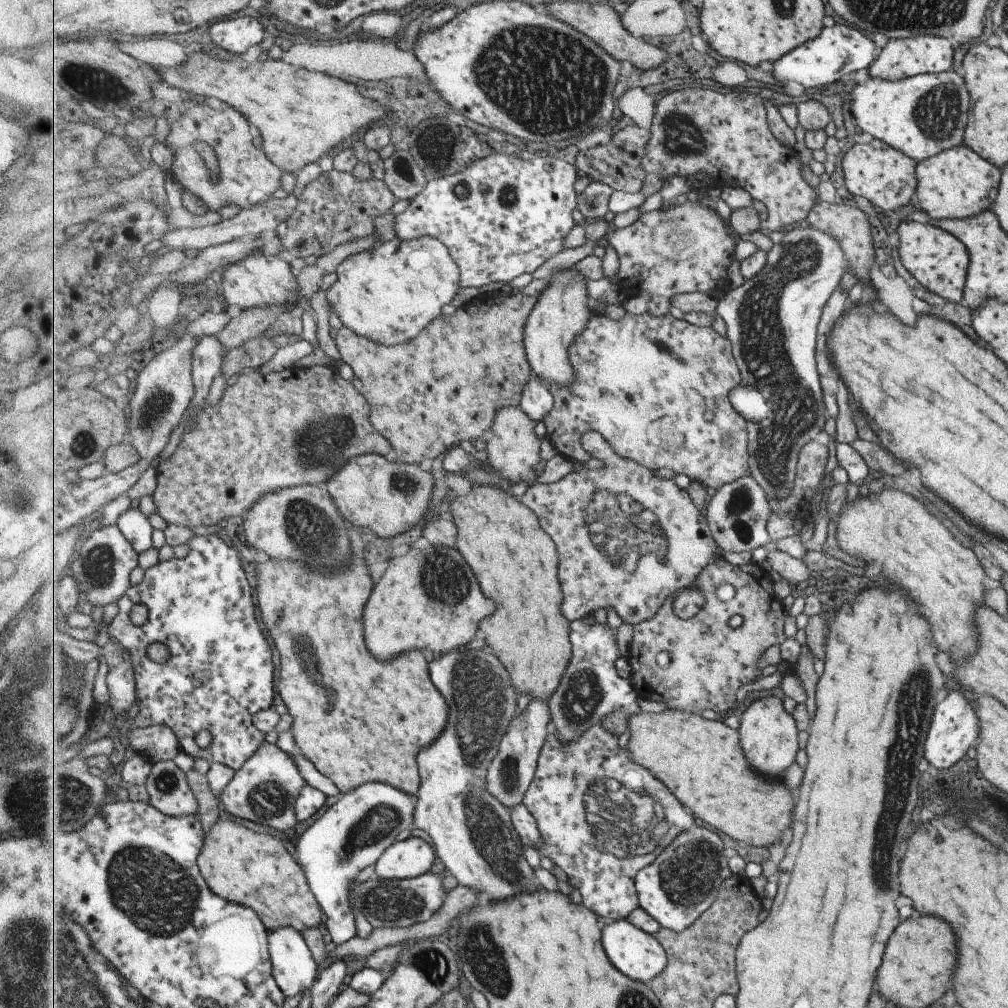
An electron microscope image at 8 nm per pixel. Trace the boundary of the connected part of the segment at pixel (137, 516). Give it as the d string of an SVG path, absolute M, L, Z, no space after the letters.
M130 509L125 512L119 520L119 527L122 532L134 543L139 553L143 553L152 549L154 542L154 526L152 520L141 509Z

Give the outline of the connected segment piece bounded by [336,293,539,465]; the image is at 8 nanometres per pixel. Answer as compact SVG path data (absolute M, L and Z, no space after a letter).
M501 293L495 296L488 296L484 300L486 302L470 304L466 307L462 306L453 315L442 314L442 316L435 318L432 324L427 329L424 329L424 332L419 337L396 346L386 346L382 343L374 342L374 340L366 338L364 335L358 334L349 326L343 326L338 332L336 342L339 352L344 362L349 364L355 372L355 385L359 387L359 390L364 393L364 396L373 406L372 422L386 438L389 438L396 445L396 450L399 450L405 463L420 465L420 462L432 462L434 458L440 458L440 454L448 454L452 447L460 447L460 443L464 442L464 440L476 440L480 436L485 436L486 432L495 425L497 414L501 408L520 405L523 401L525 388L534 374L525 342L526 330L528 329L529 318L532 311L535 310L539 298L538 296L526 296L522 293L514 295Z

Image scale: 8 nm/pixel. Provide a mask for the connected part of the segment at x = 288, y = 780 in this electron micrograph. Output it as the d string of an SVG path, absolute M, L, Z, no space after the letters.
M266 741L259 752L237 771L222 800L226 810L234 816L269 825L277 830L290 830L300 821L296 805L299 804L303 788L306 789L308 785L295 756L277 743Z

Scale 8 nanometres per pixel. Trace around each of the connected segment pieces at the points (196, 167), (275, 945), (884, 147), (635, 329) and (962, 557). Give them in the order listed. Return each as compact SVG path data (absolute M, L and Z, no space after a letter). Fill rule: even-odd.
M202 103L197 104L195 107L184 108L180 120L174 124L172 132L168 135L169 145L177 150L177 157L172 168L174 174L182 181L186 190L190 190L202 199L212 211L219 212L221 208L232 203L239 204L243 210L254 208L254 206L258 206L272 198L272 194L282 186L282 176L284 176L285 172L267 155L263 147L260 148L255 143L250 124L249 118L232 106L222 111ZM196 140L206 141L215 150L219 161L219 179L217 182L210 179L212 170L208 168L202 154L199 154L198 150L196 150L196 146L194 146Z
M284 927L271 931L269 941L275 977L287 996L312 990L321 975L320 966L304 934Z
M873 139L865 144L855 143L843 157L842 166L847 189L853 196L866 198L877 210L897 210L896 208L902 208L902 206L906 206L912 201L912 196L916 192L917 178L915 168L917 167L917 162L881 140Z
M650 310L641 315L628 311L620 320L614 320L606 314L594 314L588 328L579 337L576 337L574 344L571 346L571 361L575 366L576 380L570 386L550 383L552 392L555 394L555 407L545 416L544 421L547 424L548 438L552 444L558 448L560 454L573 463L588 462L593 457L593 454L585 447L583 442L588 433L596 431L606 437L606 440L616 449L616 452L624 458L641 462L654 470L662 470L662 468L676 470L678 474L685 474L692 481L700 481L710 488L714 487L719 490L724 485L733 483L742 477L753 476L750 421L739 410L736 410L731 399L734 390L743 384L743 371L737 361L735 347L729 336L720 334L716 328L701 327L692 324L686 318L682 320L675 318L670 313L659 317L652 314Z
M892 489L883 490L876 495L862 495L848 506L843 506L838 515L836 537L841 548L849 554L856 554L882 563L882 572L892 580L892 586L902 587L910 596L920 604L921 615L924 615L930 624L934 640L951 663L964 663L979 649L979 632L975 625L977 607L985 605L984 567L976 554L962 546L948 528L942 522L936 520L924 504L920 504L916 498L908 496L902 491Z

